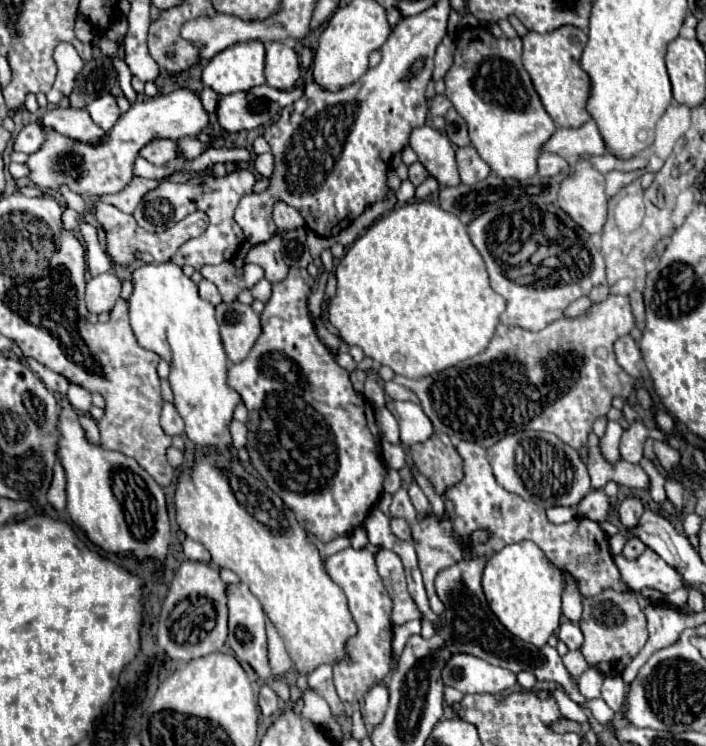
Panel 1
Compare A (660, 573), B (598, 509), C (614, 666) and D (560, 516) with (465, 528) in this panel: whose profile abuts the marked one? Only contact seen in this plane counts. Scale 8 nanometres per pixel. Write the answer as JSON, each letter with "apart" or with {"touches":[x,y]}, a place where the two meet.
{"A":{"touches":[619,574]},"B":{"touches":[589,519]},"C":{"touches":[606,588]},"D":{"touches":[556,523]}}

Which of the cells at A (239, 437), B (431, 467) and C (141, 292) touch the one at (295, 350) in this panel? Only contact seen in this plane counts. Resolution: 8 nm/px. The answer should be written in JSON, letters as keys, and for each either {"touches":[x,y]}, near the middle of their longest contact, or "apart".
{"A":{"touches":[247,434]},"B":"apart","C":{"touches":[232,388]}}

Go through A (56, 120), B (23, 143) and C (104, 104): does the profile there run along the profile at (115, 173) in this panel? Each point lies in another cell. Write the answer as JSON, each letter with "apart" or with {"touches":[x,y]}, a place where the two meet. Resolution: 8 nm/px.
{"A":{"touches":[72,138]},"B":{"touches":[42,142]},"C":{"touches":[114,124]}}

